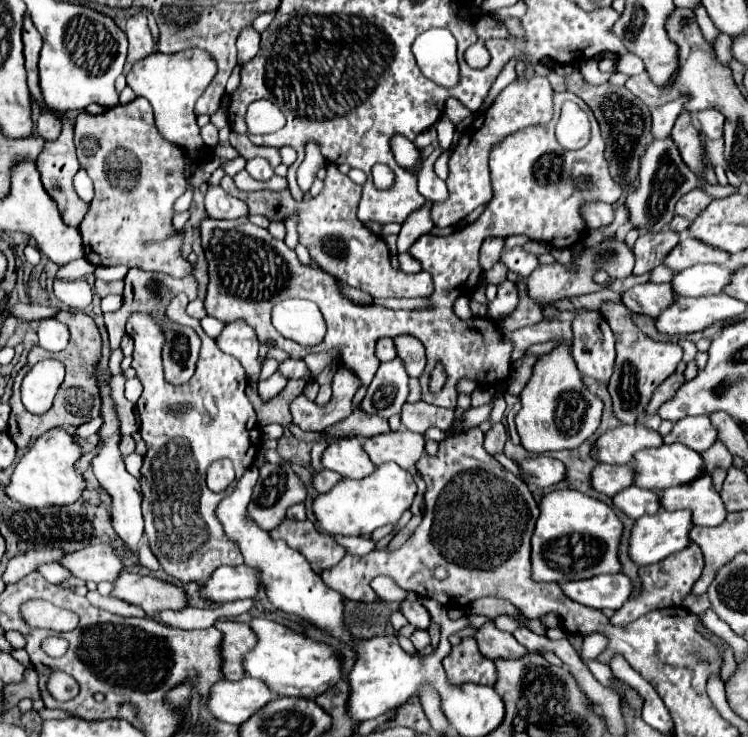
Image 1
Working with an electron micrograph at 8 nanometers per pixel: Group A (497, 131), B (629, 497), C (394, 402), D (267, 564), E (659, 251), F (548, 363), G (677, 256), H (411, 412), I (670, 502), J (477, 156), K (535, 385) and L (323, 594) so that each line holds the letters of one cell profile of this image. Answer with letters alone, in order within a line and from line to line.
A J
B
C
D L
E
F K
G
H
I

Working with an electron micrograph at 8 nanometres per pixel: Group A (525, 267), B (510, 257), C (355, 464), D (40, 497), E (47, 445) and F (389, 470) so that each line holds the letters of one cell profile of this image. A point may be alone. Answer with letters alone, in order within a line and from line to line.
A B
C
D E
F

